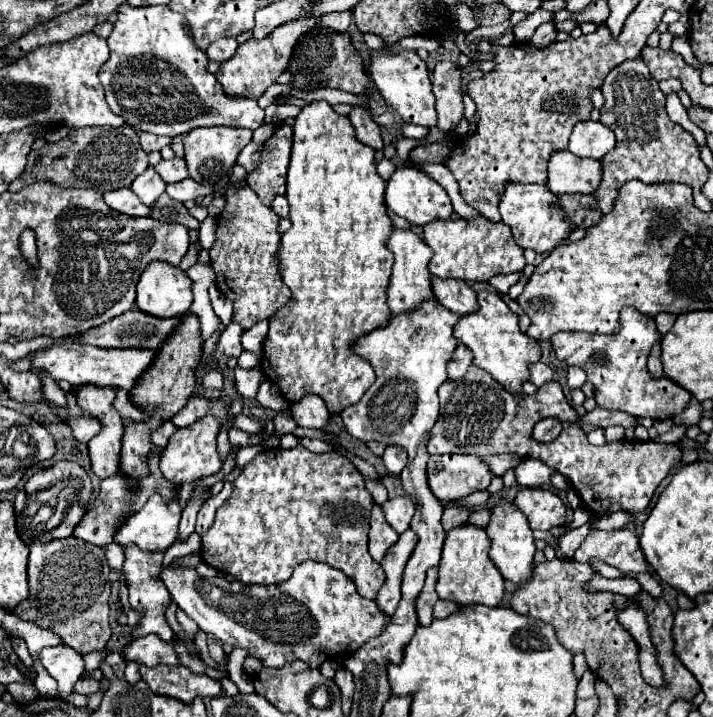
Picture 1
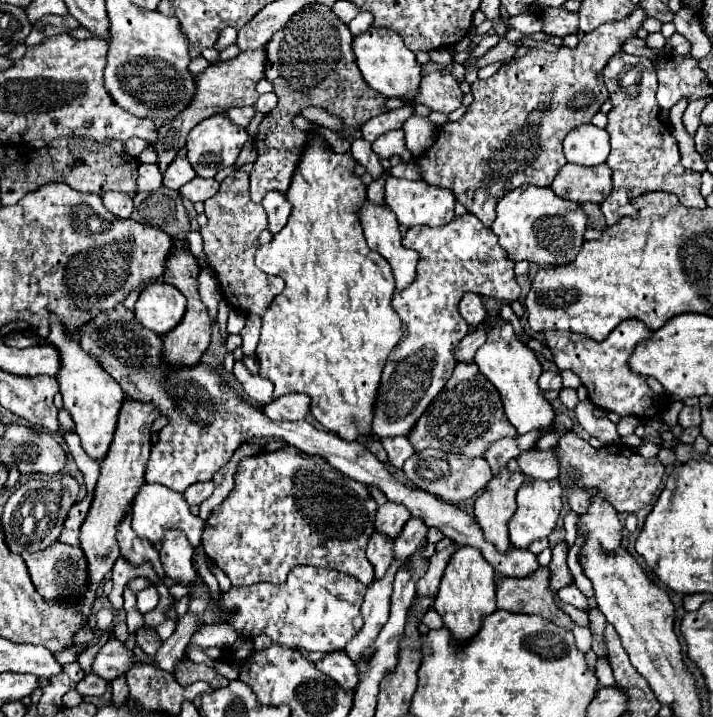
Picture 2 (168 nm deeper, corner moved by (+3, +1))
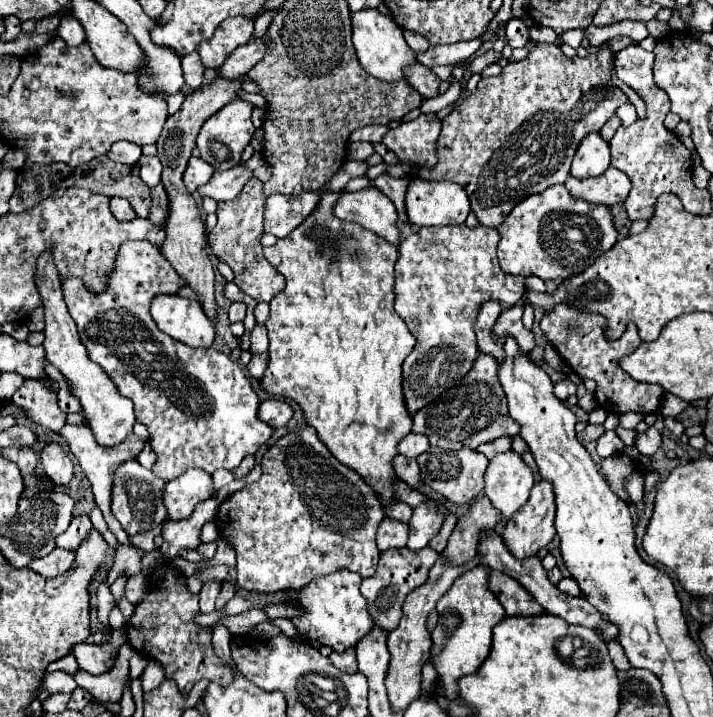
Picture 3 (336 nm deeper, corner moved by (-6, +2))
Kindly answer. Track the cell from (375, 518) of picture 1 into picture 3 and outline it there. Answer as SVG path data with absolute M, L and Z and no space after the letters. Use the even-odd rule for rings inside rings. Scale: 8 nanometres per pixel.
M429 546L420 551L409 550L409 548L389 548L381 552L375 574L371 578L363 578L363 584L361 584L361 594L365 594L369 602L369 614L373 616L375 626L385 628L387 632L397 628L397 622L401 618L401 608L403 608L407 594L425 582L437 558L439 554Z

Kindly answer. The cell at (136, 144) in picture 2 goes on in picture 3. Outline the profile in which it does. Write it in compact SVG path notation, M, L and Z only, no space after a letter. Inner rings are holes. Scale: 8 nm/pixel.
M117 142L109 150L109 158L115 162L137 164L141 158L141 146L133 146L131 142Z

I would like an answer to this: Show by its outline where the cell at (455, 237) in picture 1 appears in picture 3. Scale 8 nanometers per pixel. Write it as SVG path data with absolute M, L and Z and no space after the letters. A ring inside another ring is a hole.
M465 224L419 228L399 244L399 260L395 264L395 312L403 318L403 322L409 326L411 334L417 340L415 348L403 362L403 396L407 412L411 416L423 406L437 400L437 396L441 396L447 388L451 388L471 370L479 354L473 326L481 304L487 300L497 300L513 306L523 300L525 282L521 276L505 274L501 270L497 262L497 244L499 232L481 224L477 228L469 228Z

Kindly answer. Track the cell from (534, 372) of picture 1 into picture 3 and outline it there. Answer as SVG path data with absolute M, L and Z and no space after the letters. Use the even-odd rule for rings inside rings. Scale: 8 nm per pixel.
M563 378L563 380L559 380L557 384L555 384L555 396L559 398L559 400L565 400L567 396L571 396L571 394L575 394L577 392L577 386L569 380L569 378Z

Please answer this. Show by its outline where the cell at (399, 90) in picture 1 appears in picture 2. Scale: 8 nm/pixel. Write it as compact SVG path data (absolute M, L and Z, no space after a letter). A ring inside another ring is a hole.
M372 25L368 31L354 37L352 49L354 49L354 55L356 55L358 69L362 71L362 77L372 89L380 91L386 97L402 97L402 99L406 99L414 107L416 115L422 115L422 117L430 115L428 107L420 107L418 103L414 103L414 93L416 93L416 89L420 85L420 79L422 79L420 77L422 69L420 69L420 65L416 61L416 55L406 49L404 41L400 39L400 35L396 31Z

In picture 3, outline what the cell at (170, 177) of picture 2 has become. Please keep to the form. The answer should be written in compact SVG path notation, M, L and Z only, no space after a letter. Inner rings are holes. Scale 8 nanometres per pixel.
M191 158L187 164L187 170L183 174L183 182L189 192L195 192L201 184L207 184L209 178L213 176L213 166L203 162L201 158Z

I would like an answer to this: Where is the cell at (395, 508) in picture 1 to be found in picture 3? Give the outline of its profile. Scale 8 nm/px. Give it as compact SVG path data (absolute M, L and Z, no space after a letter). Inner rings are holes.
M385 518L377 530L377 546L379 550L403 548L407 544L407 534L409 534L409 524L395 518Z

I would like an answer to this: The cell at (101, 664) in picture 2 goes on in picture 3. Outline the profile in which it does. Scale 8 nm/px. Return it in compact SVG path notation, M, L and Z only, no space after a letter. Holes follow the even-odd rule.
M117 628L111 632L109 642L105 642L105 644L81 642L81 644L73 646L71 652L77 658L77 664L81 670L85 670L89 674L105 674L113 668L117 652L125 642L127 642L125 630Z

